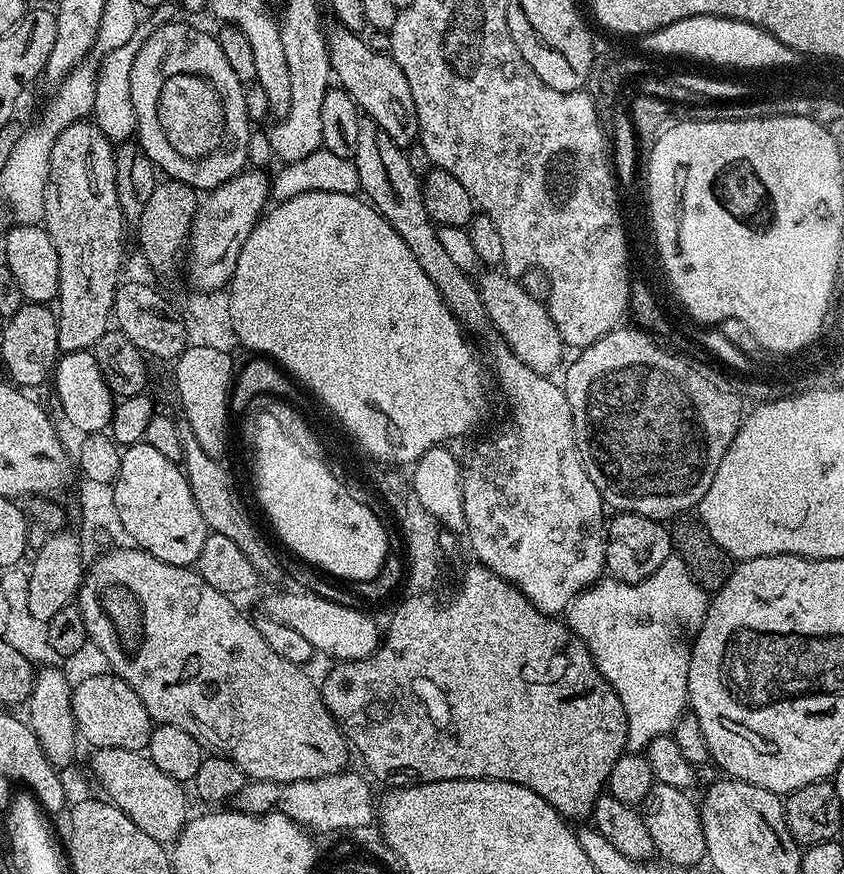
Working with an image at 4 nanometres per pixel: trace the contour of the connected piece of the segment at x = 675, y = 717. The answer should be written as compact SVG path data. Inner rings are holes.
M671 555L646 578L637 584L627 584L625 580L601 578L590 588L568 603L566 623L574 635L588 647L602 678L618 694L622 710L626 710L628 723L627 751L640 754L647 749L649 742L659 736L667 736L673 731L689 707L688 703L688 657L690 644L683 636L699 632L704 616L708 613L709 593L703 592L694 582L686 562L678 555Z

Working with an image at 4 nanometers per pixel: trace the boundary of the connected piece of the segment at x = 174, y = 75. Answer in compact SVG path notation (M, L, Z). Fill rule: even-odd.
M180 23L163 24L154 30L154 34L150 34L148 41L138 50L138 58L134 58L134 66L130 70L130 98L134 98L135 139L167 179L188 184L197 190L211 190L245 171L248 143L254 128L246 110L245 85L238 74L230 70L219 39L192 24Z

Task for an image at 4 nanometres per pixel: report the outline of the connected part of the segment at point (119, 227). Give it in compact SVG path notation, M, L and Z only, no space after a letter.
M83 120L71 124L55 140L51 147L44 200L40 208L43 227L50 234L58 253L59 294L56 313L59 348L61 353L89 351L98 338L109 331L112 322L113 300L122 278L120 270L126 231L124 211L118 203L115 147L95 123Z

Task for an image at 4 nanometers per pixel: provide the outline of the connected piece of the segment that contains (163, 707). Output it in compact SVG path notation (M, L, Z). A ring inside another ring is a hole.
M116 546L104 552L87 569L86 590L88 588L88 592L84 590L79 593L78 603L82 610L82 618L86 622L89 641L95 643L102 650L102 653L106 654L111 671L115 675L121 676L134 690L134 694L138 694L138 698L142 698L146 710L152 715L156 724L169 724L170 726L178 726L178 730L186 730L186 734L194 737L201 748L218 750L219 755L233 760L244 771L245 777L252 780L273 780L279 784L289 784L290 782L333 776L349 767L349 741L336 719L330 714L330 710L326 708L326 702L320 696L317 681L312 681L304 673L305 669L301 665L286 662L286 658L274 654L274 650L270 650L270 645L266 643L266 638L262 638L255 623L251 619L247 620L240 613L239 606L232 601L235 599L229 593L214 590L214 586L207 584L195 567L183 568L167 564L135 546L120 547Z

